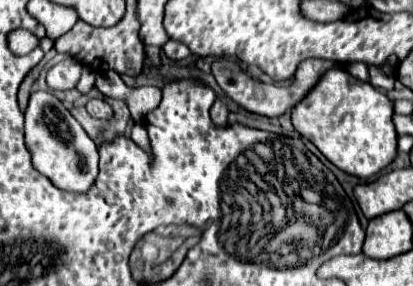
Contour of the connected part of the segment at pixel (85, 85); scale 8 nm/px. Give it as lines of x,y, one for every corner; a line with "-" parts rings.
85,69
83,75
81,75
81,81
77,83
79,93
89,93
93,89
93,85
95,85
95,75
89,69

